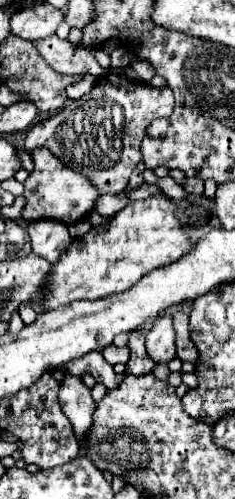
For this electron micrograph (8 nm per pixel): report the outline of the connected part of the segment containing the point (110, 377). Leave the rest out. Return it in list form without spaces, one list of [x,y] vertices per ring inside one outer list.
[[[90,352],[88,356],[80,356],[76,360],[70,360],[68,364],[52,368],[52,372],[64,372],[64,374],[68,372],[68,374],[74,374],[74,376],[82,376],[84,372],[90,372],[108,390],[118,388],[124,380],[124,374],[116,374],[100,352]]]

